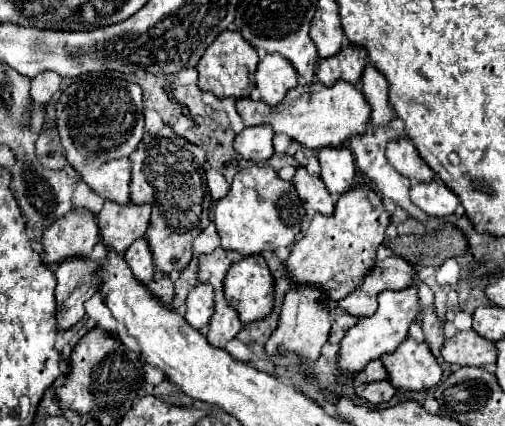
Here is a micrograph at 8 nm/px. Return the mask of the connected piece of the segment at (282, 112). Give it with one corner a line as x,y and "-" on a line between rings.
337,80
333,86
321,82
311,82
305,86
295,86
279,106
267,106
265,102
253,102
249,98
237,100
237,110
243,116
247,126
269,124
275,132
287,134
305,148
325,148
341,146
349,138
363,134
371,120
371,106
363,98
363,92
343,80

